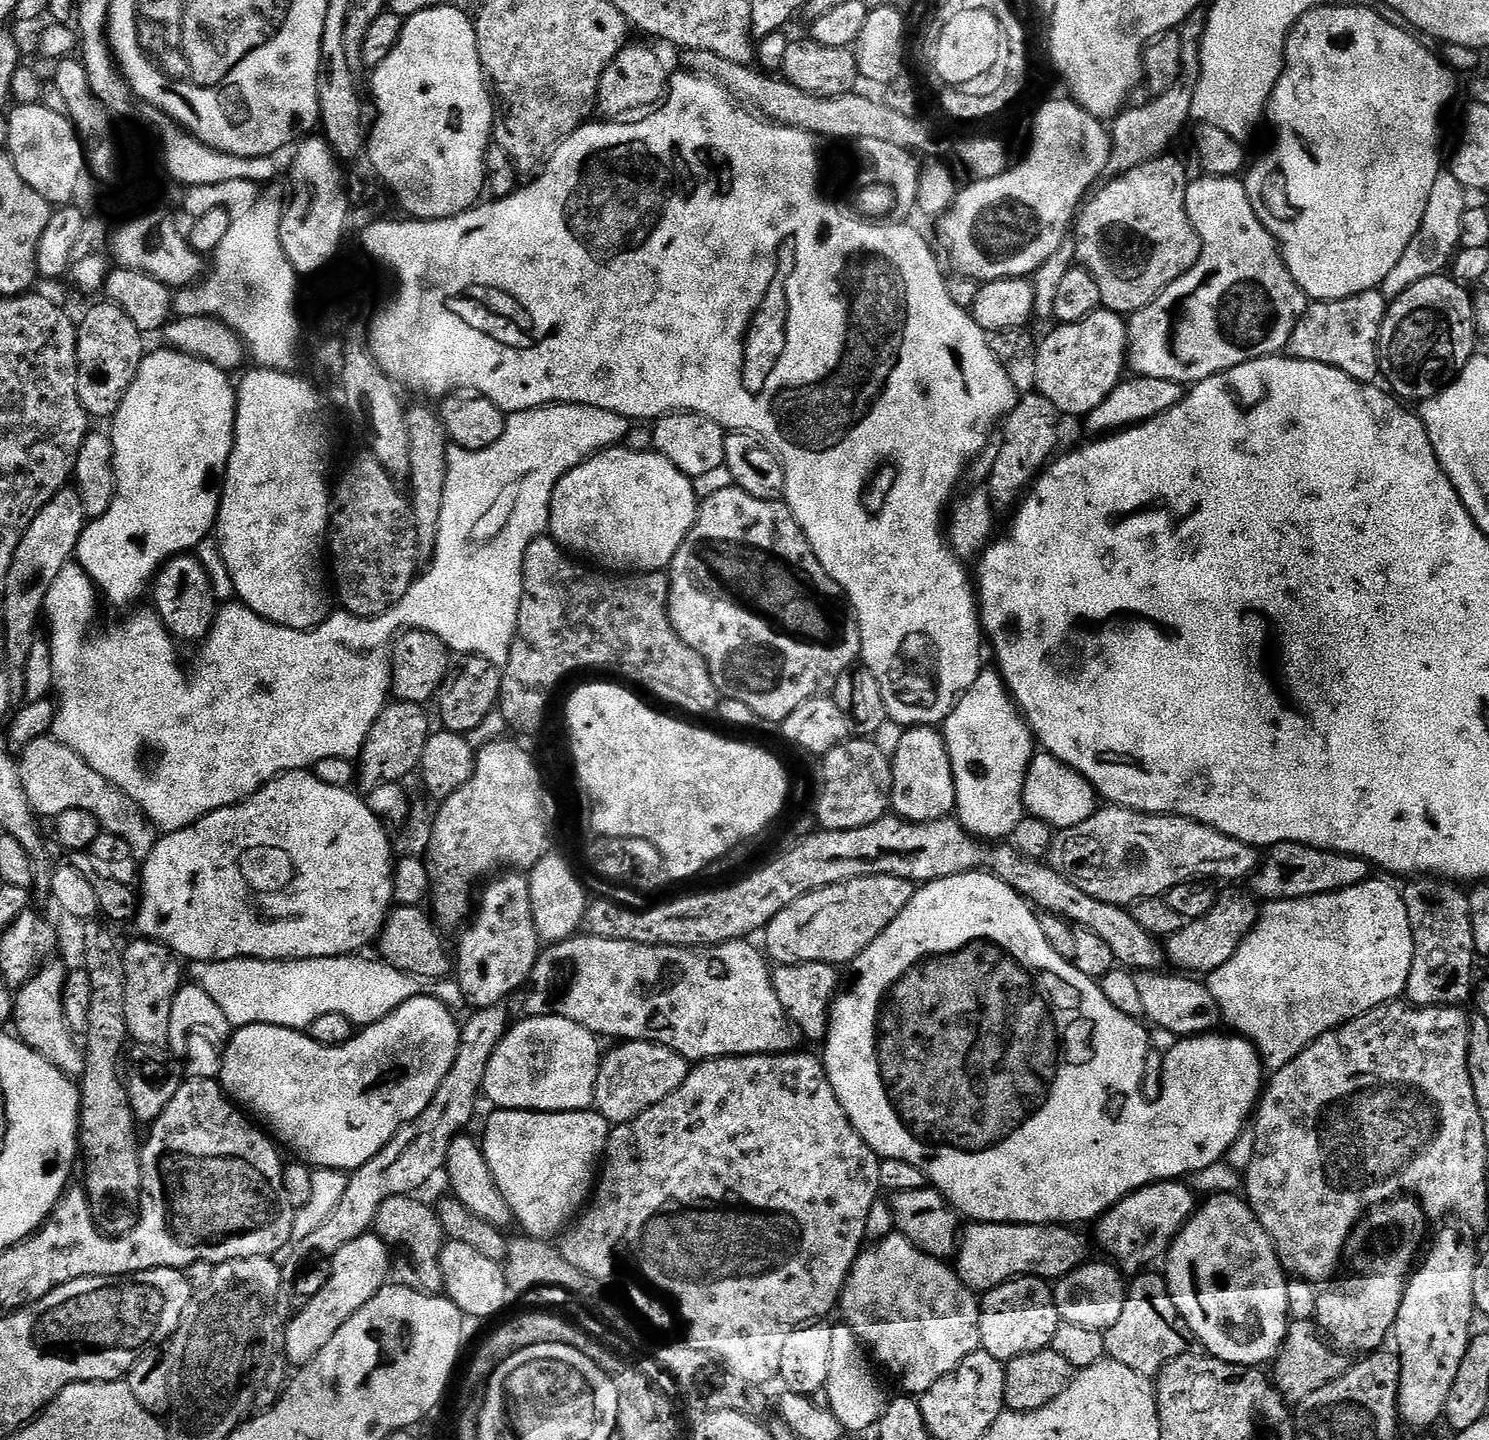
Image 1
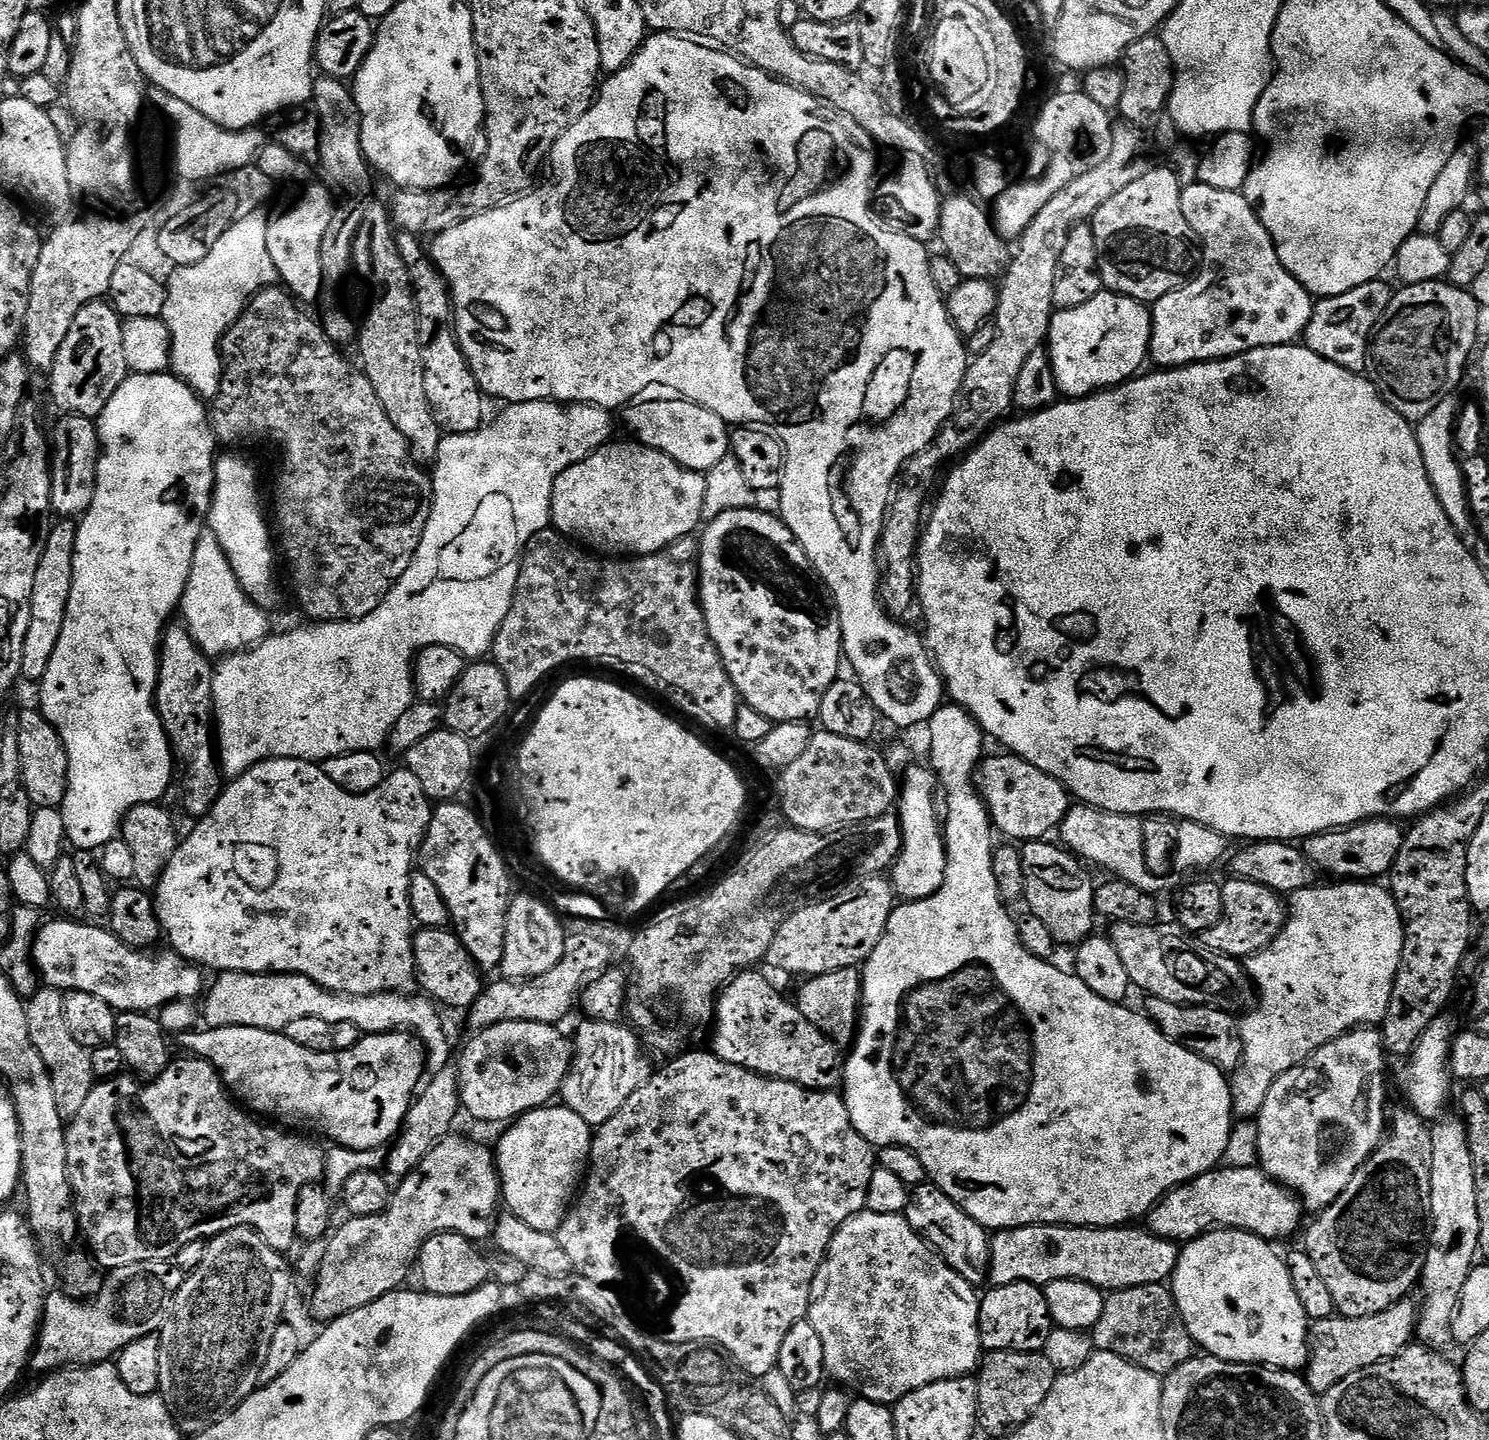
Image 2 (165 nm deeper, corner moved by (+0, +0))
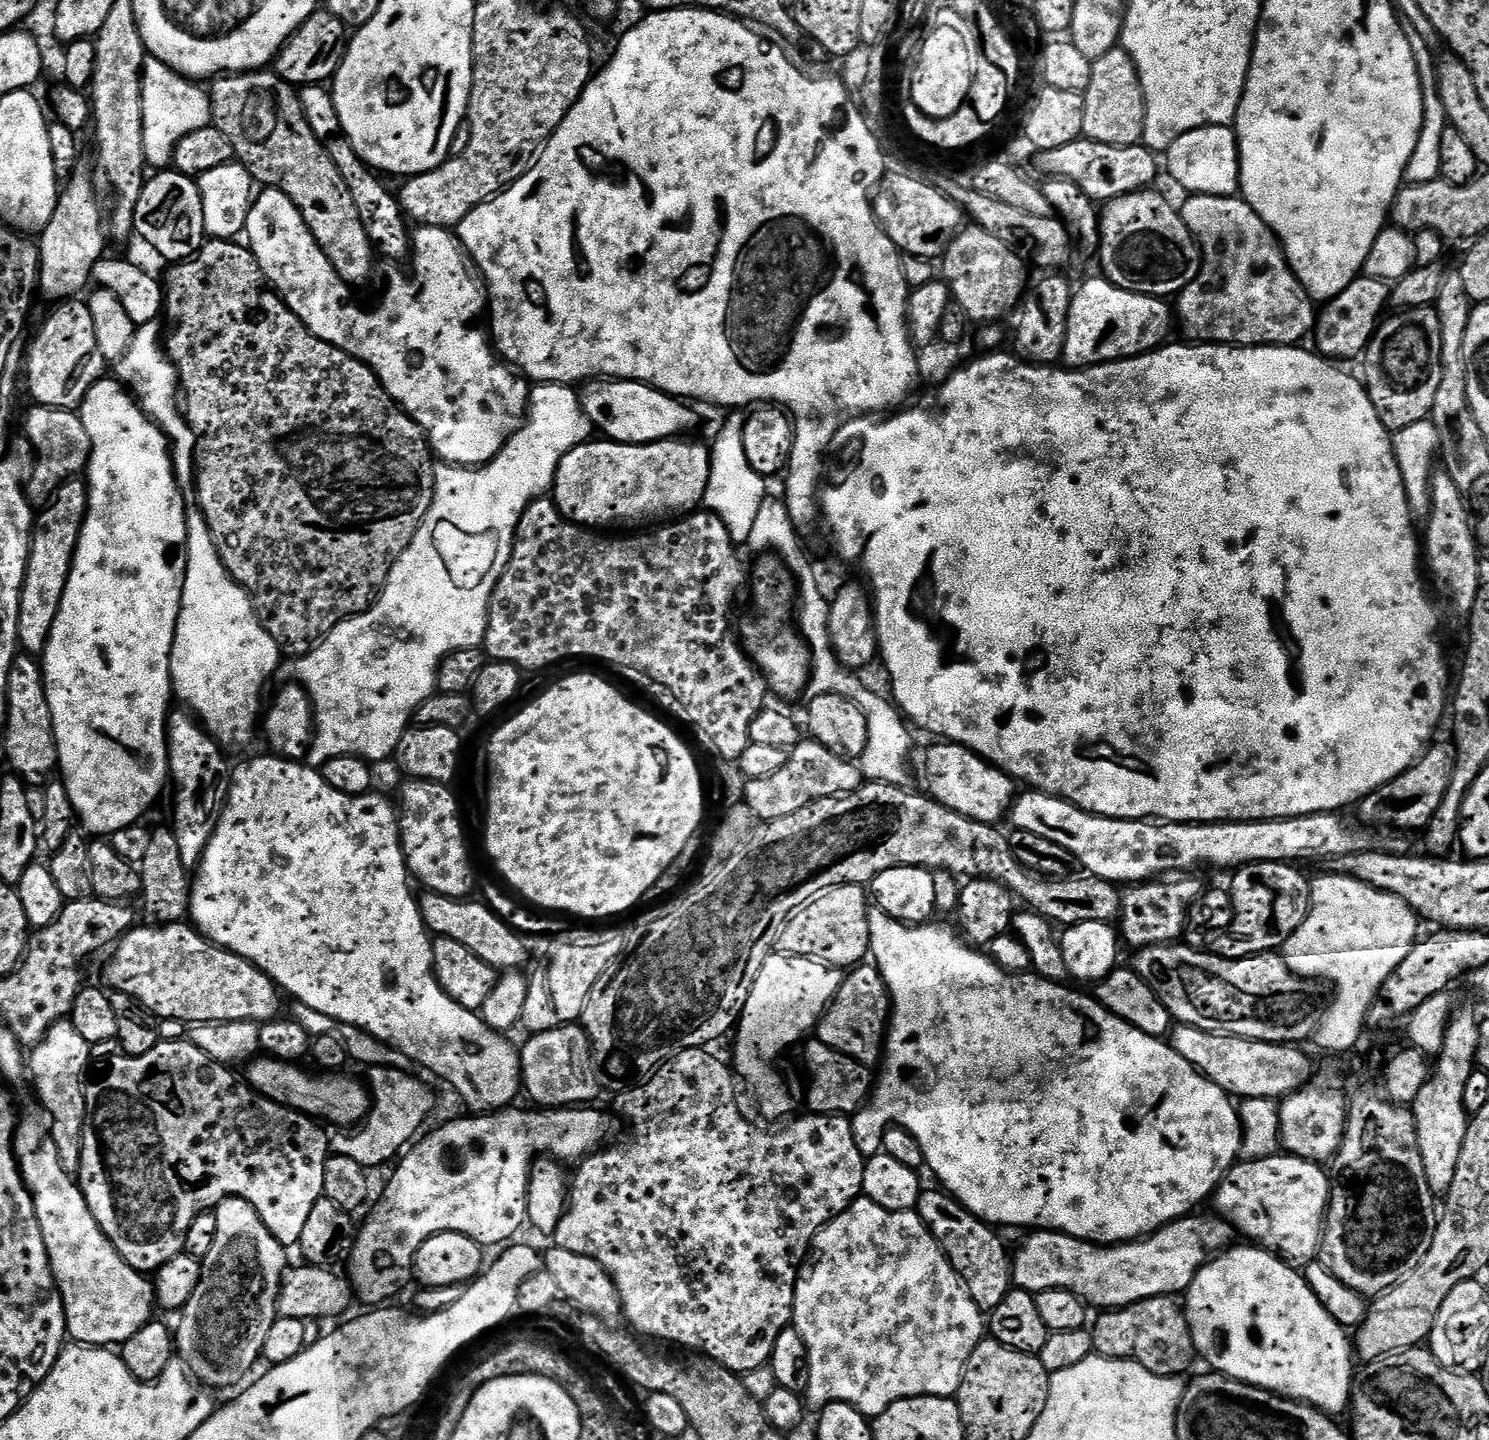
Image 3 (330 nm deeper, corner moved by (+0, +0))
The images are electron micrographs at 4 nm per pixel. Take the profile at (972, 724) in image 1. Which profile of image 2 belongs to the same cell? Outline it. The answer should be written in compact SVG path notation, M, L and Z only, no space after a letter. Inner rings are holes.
M945 702L940 705L939 710L928 721L926 728L927 731L932 731L932 737L928 740L928 752L932 755L930 768L938 781L939 787L948 796L949 814L942 822L944 844L948 847L948 869L942 886L937 892L930 894L930 898L897 903L890 914L890 922L886 922L886 930L882 934L878 946L874 946L874 950L862 965L862 1019L858 1025L854 1047L847 1053L844 1061L844 1083L842 1085L842 1095L846 1102L846 1110L850 1114L850 1122L854 1122L854 1130L858 1130L858 1134L862 1134L862 1138L866 1138L869 1144L877 1149L898 1146L912 1151L921 1160L922 1165L925 1166L927 1179L931 1183L938 1185L956 1205L962 1210L966 1210L966 1214L970 1214L970 1218L974 1218L983 1228L1003 1230L1006 1228L1021 1228L1027 1224L1058 1224L1074 1228L1119 1228L1131 1225L1133 1222L1139 1221L1136 1220L1139 1216L1140 1219L1147 1217L1152 1207L1172 1189L1198 1178L1203 1172L1211 1172L1213 1168L1223 1161L1224 1151L1234 1127L1232 1089L1229 1081L1218 1066L1206 1062L1198 1054L1194 1054L1180 1044L1174 1043L1170 1038L1166 1038L1166 1034L1162 1034L1162 1030L1158 1030L1158 1026L1153 1020L1149 1020L1143 1011L1135 1012L1132 1008L1124 1008L1128 1006L1123 1003L1115 1004L1106 998L1098 998L1098 994L1094 994L1094 990L1090 990L1090 986L1086 986L1086 982L1082 982L1079 976L1071 971L1068 971L1068 973L1063 972L1060 968L1055 968L1055 963L1038 958L1034 954L1030 954L1030 950L1024 948L1024 943L1020 940L1020 935L1016 929L1017 921L1014 916L1012 920L1011 914L1008 913L1009 905L1001 898L998 882L994 878L994 862L992 861L994 825L988 805L985 804L983 796L980 795L976 781L982 757L985 755L984 740L986 741L986 734L980 728L980 723L977 722L974 716L968 713L966 709L961 708L960 705L951 702Z

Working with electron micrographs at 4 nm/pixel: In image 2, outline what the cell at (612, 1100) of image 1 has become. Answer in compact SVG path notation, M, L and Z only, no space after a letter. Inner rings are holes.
M588 1020L577 1030L576 1040L574 1036L574 1063L564 1082L562 1104L574 1110L582 1122L593 1126L610 1122L610 1118L626 1106L626 1098L654 1075L654 1067L648 1061L649 1053L639 1035L631 1027L622 1025L607 1020Z

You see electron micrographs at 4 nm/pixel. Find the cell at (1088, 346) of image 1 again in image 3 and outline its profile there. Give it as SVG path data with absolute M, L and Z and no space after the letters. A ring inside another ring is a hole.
M1107 278L1099 279L1077 287L1072 298L1062 357L1072 370L1154 352L1171 337L1172 324L1174 328L1174 312L1167 299L1122 290Z

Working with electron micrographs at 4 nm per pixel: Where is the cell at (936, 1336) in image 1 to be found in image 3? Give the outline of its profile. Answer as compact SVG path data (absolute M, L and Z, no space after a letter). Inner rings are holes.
M866 1198L855 1200L842 1214L838 1214L820 1229L820 1233L812 1242L810 1249L810 1265L801 1267L800 1277L796 1283L794 1294L794 1310L792 1311L791 1327L802 1334L802 1342L806 1342L806 1354L810 1362L810 1382L806 1393L806 1400L813 1409L819 1410L832 1402L842 1402L854 1406L864 1416L875 1418L882 1414L894 1402L914 1398L915 1396L947 1396L955 1397L956 1391L960 1389L962 1374L966 1370L966 1362L970 1362L970 1354L980 1341L986 1336L986 1316L980 1307L970 1298L970 1290L966 1282L954 1270L952 1263L946 1258L942 1246L930 1234L930 1230L922 1222L917 1212L891 1212L882 1210L878 1202L870 1202Z

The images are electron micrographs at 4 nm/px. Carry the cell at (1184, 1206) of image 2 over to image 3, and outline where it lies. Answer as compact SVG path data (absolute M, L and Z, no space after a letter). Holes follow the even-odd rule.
M1277 1154L1261 1160L1241 1159L1232 1165L1224 1181L1216 1188L1215 1215L1228 1221L1237 1233L1249 1236L1253 1245L1267 1248L1287 1260L1293 1266L1311 1264L1320 1255L1320 1242L1324 1239L1324 1217L1328 1215L1328 1197L1332 1195L1332 1184L1315 1160L1303 1160L1297 1156Z

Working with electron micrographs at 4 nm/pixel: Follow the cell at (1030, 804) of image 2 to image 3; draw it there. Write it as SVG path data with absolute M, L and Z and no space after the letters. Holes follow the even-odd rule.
M932 742L924 752L924 784L927 795L950 810L983 824L999 825L1000 819L1012 811L1012 801L1018 795L1017 781L983 760L966 746L951 742Z

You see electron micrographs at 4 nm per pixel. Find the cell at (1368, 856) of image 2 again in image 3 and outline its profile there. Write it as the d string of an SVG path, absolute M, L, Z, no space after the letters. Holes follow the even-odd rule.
M1433 743L1410 770L1394 778L1394 782L1382 786L1372 796L1367 796L1365 800L1360 801L1358 811L1361 818L1359 819L1368 826L1379 826L1384 830L1403 830L1408 834L1412 834L1415 828L1427 829L1434 814L1438 814L1438 808L1442 806L1446 792L1450 790L1455 765L1455 747L1451 743Z

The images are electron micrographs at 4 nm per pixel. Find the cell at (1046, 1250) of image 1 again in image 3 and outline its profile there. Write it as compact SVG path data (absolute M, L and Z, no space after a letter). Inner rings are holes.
M1215 1214L1200 1215L1183 1216L1150 1236L1111 1246L1091 1244L1064 1232L1033 1231L1025 1235L1028 1237L1012 1256L1013 1285L1033 1294L1065 1288L1096 1310L1115 1310L1146 1298L1187 1293L1198 1270L1233 1243L1234 1229L1228 1221Z

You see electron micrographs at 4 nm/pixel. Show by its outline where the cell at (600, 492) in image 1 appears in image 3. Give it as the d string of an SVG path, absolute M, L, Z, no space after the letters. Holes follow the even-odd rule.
M596 438L570 450L570 454L566 454L558 466L556 483L551 490L556 509L567 520L593 530L604 530L607 524L624 524L627 520L664 522L691 513L694 506L703 501L706 482L710 478L712 454L707 443L695 444L688 439L692 438L659 440L653 444L617 444L614 440Z

